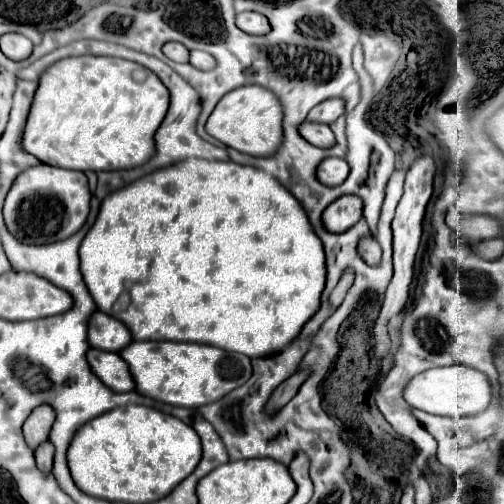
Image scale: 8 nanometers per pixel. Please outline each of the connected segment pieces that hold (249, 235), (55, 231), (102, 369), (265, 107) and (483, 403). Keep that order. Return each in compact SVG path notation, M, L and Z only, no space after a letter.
M184 160L172 166L160 168L150 176L132 182L112 194L108 194L96 216L96 222L84 236L80 244L80 272L94 298L96 306L106 314L114 316L116 320L124 322L132 332L134 340L176 340L176 342L200 342L220 346L222 350L232 350L238 354L246 354L248 358L262 358L268 354L280 352L284 346L292 342L300 326L312 318L316 306L320 306L320 294L324 290L324 248L316 234L312 234L312 226L304 210L300 210L300 202L280 186L280 182L258 168L242 166L232 160Z
M48 164L30 166L12 184L4 200L4 224L8 232L24 244L48 244L72 236L86 222L90 210L90 190L84 172L64 170Z
M88 350L88 364L92 372L114 392L130 392L134 390L132 376L128 374L128 364L116 352L106 350Z
M242 86L224 94L206 122L206 132L222 144L250 154L272 156L282 144L282 106L274 92L262 86Z
M462 364L432 368L432 370L426 370L422 374L416 374L406 384L402 394L404 394L404 400L416 410L438 414L438 416L452 416L452 418L478 414L478 412L486 410L490 400L492 400L488 378L482 372L468 368L468 366L462 366Z

